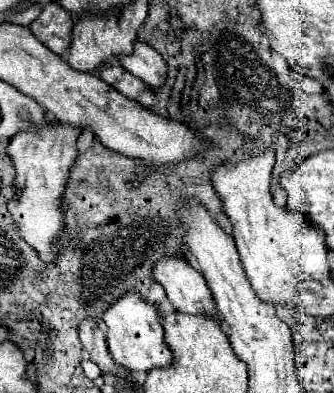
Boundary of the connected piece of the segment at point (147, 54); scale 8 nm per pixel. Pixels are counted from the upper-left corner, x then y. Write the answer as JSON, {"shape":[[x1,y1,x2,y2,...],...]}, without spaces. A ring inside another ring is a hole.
{"shape":[[136,41,136,53,132,53,132,57,124,57,124,61,120,61,120,65,128,73,132,73,140,81,144,81,154,91,158,91,166,81,164,59,160,57,160,53,156,49,152,49,146,43]]}

